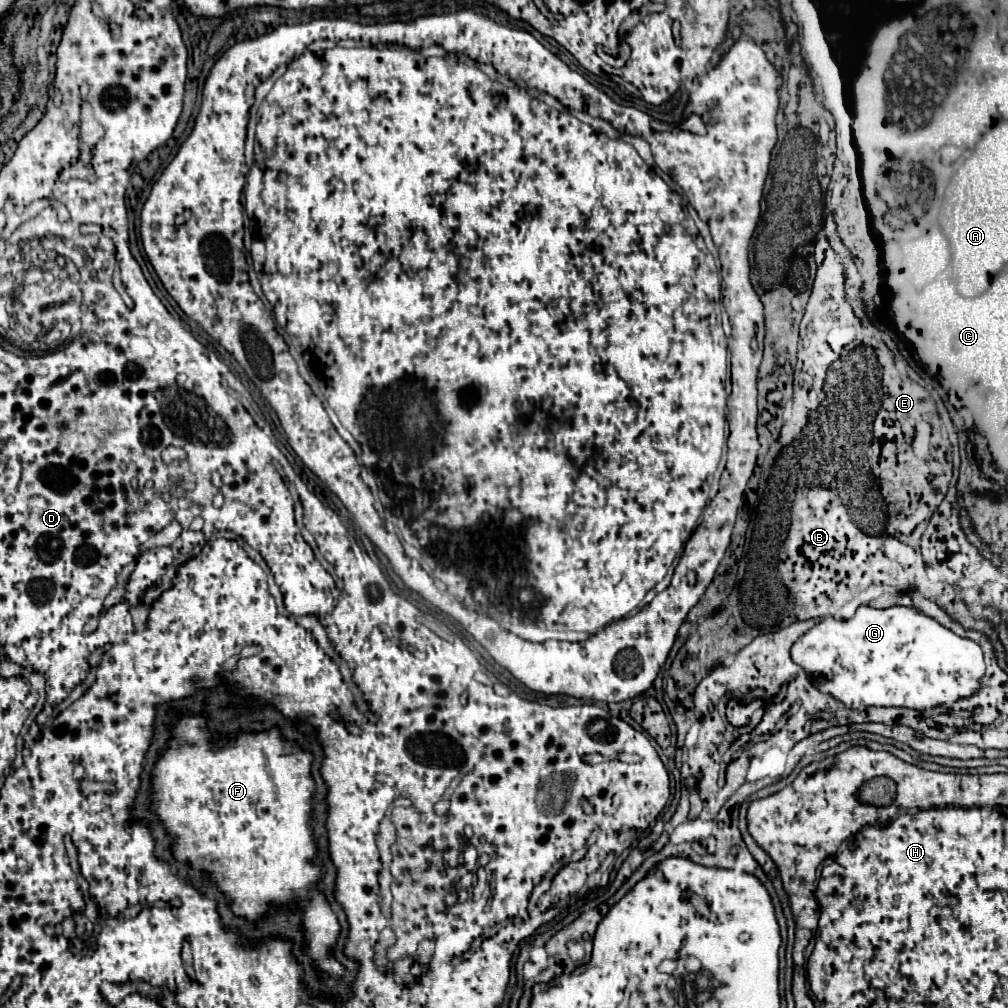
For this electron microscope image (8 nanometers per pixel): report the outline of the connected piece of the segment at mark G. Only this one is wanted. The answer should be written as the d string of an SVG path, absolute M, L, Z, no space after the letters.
M860 606L856 614L846 622L830 616L822 618L820 624L816 624L792 646L792 660L806 670L806 674L814 680L820 692L828 692L848 708L906 706L916 710L928 710L938 704L952 704L960 698L972 696L972 692L978 690L978 680L984 676L986 670L982 648L976 642L958 638L936 620L924 616L914 608L902 606L888 610Z

